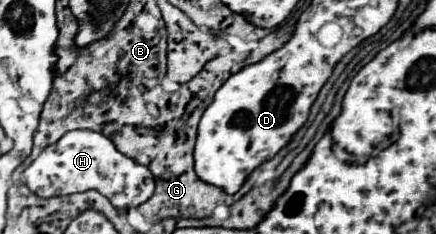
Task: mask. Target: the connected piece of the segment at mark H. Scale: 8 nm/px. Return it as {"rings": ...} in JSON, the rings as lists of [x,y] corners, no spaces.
{"rings":[[[90,130],[69,131],[55,144],[47,146],[39,154],[39,158],[25,168],[23,180],[25,176],[27,188],[37,196],[51,198],[73,192],[97,190],[105,192],[113,206],[123,212],[147,202],[155,190],[155,180],[147,166],[141,166],[131,158],[123,156],[107,136]]]}

